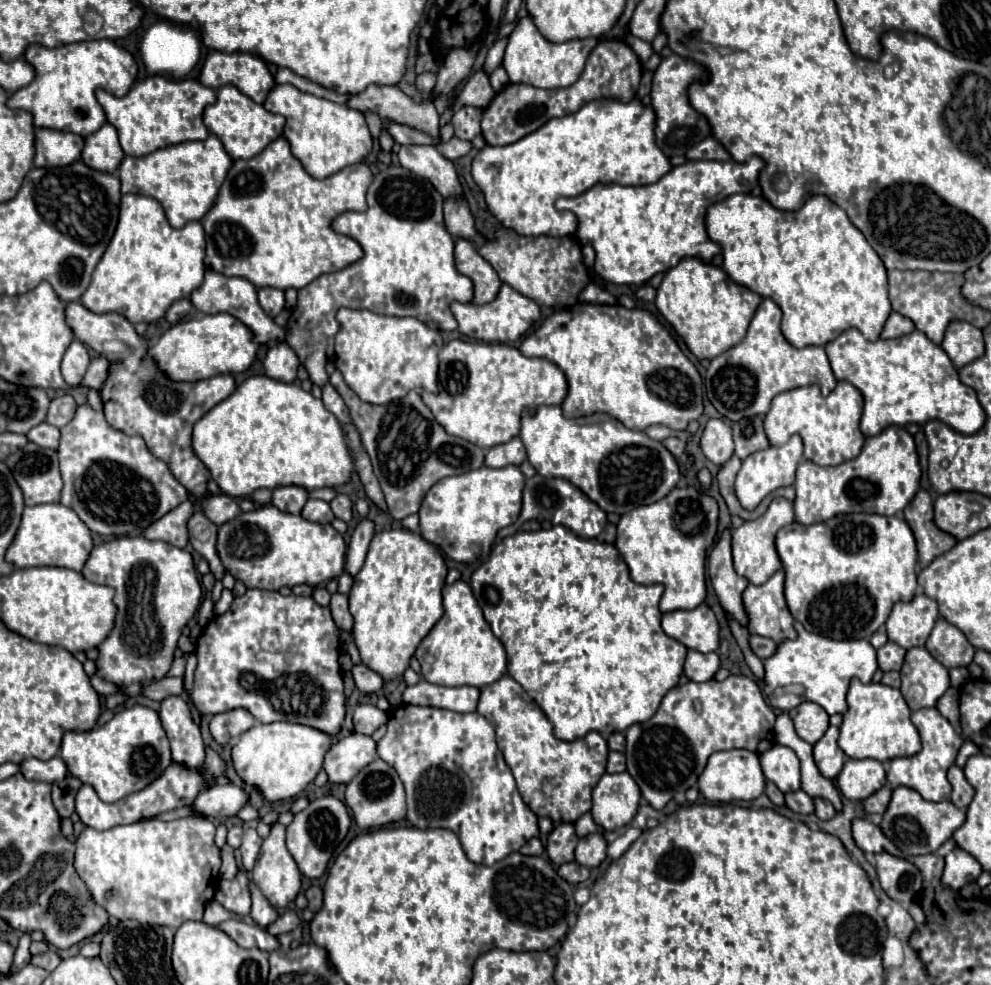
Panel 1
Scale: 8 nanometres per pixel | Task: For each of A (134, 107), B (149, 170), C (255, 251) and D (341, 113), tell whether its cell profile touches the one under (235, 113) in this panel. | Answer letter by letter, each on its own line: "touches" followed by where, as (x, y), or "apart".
A: touches (203, 112)
B: touches (222, 144)
C: touches (260, 151)
D: touches (276, 113)

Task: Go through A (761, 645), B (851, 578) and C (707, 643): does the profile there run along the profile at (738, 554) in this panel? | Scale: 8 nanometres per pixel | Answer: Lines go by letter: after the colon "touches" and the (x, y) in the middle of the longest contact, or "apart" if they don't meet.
A: apart
B: touches (775, 544)
C: apart

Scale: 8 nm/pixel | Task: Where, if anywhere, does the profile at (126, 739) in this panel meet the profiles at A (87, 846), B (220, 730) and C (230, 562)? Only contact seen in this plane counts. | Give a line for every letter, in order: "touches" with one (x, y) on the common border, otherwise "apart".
A: apart
B: apart
C: apart

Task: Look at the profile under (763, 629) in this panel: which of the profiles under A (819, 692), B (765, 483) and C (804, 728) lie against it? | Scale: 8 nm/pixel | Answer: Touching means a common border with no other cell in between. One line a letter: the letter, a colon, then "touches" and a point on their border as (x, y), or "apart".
A: touches (790, 639)
B: apart
C: apart

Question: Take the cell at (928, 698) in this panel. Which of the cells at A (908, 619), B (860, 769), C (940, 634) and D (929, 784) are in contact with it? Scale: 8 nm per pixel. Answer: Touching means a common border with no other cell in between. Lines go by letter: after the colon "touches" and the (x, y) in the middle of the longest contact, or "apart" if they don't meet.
A: touches (915, 646)
B: apart
C: touches (937, 659)
D: touches (923, 708)

